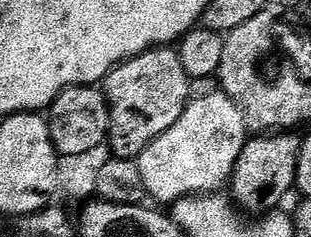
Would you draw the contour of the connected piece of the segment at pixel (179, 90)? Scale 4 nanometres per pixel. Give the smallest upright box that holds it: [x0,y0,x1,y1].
[104,46,192,159]

